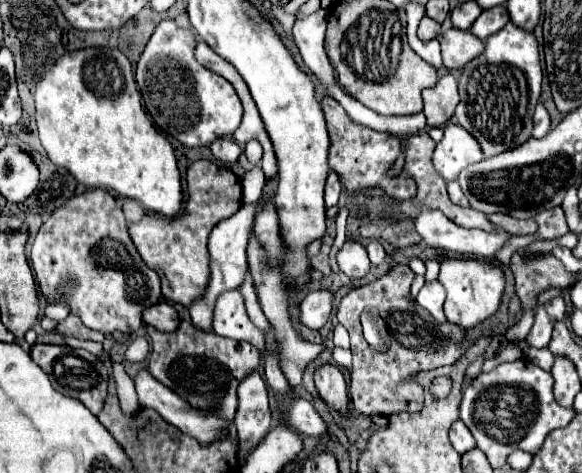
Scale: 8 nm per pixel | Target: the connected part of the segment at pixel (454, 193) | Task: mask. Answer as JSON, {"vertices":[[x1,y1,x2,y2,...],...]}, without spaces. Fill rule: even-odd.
{"vertices":[[449,182,449,184,447,184,447,192,449,192,449,198,451,198,451,202,455,202,455,204,461,204,461,206,469,206,469,202,467,202,467,196,463,194,463,190,461,190,459,182]]}

